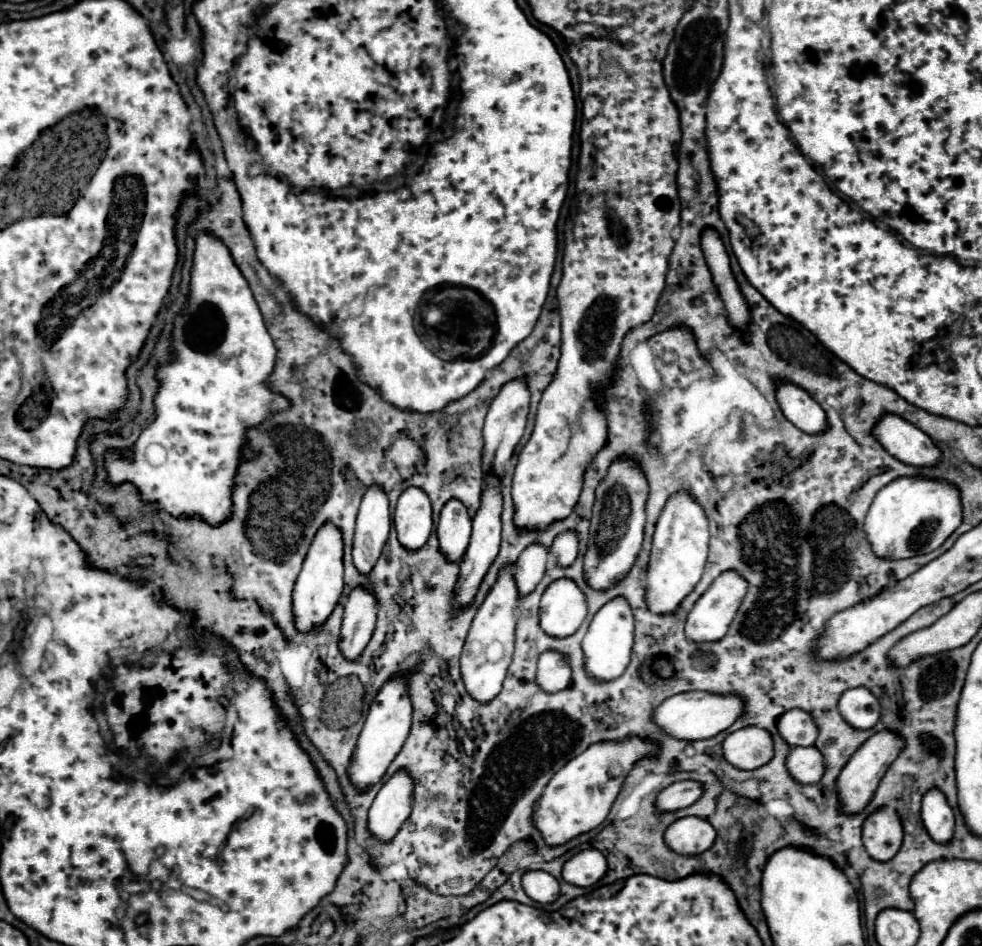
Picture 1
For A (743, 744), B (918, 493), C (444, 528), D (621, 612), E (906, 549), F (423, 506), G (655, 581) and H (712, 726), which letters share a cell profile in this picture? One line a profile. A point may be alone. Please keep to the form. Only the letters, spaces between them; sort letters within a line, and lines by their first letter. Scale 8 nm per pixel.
A
B E
C
D
F
G
H

